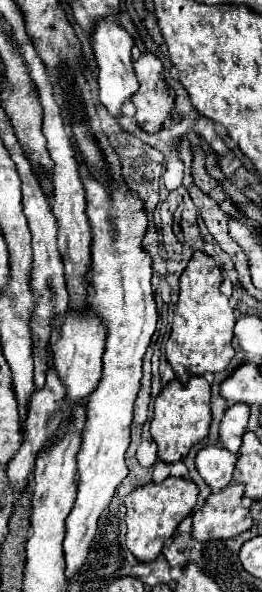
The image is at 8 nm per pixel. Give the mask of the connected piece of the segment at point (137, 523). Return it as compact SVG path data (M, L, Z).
M166 477L162 483L148 483L126 495L126 547L140 563L154 561L166 541L174 535L176 527L192 513L198 499L198 487L190 479Z

